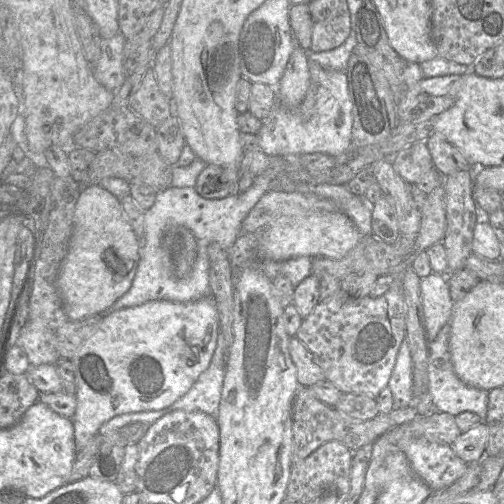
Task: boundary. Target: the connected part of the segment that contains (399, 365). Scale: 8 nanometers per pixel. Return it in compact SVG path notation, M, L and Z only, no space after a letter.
M406 338L399 348L388 386L392 392L394 408L400 409L412 405L414 399L412 358Z

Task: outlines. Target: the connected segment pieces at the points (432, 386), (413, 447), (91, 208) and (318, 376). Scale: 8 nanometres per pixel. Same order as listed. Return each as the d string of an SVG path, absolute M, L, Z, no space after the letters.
M447 323L435 339L429 341L429 366L428 366L428 395L432 404L440 412L447 412L454 416L464 411L474 412L485 420L487 415L488 391L477 389L463 383L456 375L449 350L450 324Z
M419 438L408 442L401 450L415 474L433 490L445 490L468 468L449 444Z
M99 184L82 187L75 204L73 231L68 251L60 267L57 289L69 320L79 321L104 314L131 287L140 260L140 238L128 223L120 200Z
M295 336L290 339L289 352L296 367L296 377L300 386L310 387L326 379L313 354Z

